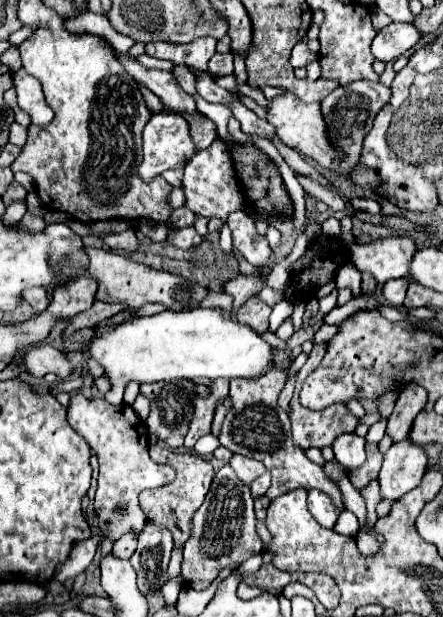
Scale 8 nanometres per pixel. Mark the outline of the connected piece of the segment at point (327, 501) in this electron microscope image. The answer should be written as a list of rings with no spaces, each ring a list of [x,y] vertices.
[[[310,490],[308,492],[308,506],[312,516],[318,520],[318,524],[322,524],[324,528],[334,528],[340,510],[336,508],[336,504],[332,502],[332,498],[320,490]]]

